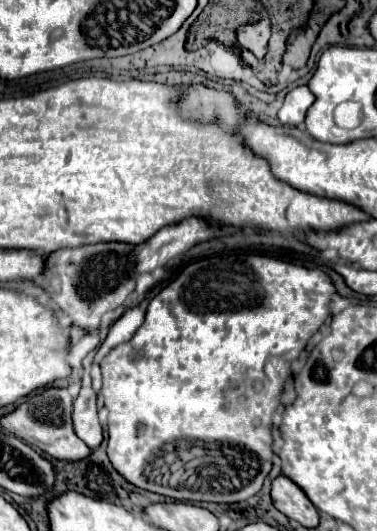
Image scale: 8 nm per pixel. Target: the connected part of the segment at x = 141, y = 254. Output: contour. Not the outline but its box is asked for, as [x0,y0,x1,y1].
[37,220,219,330]

